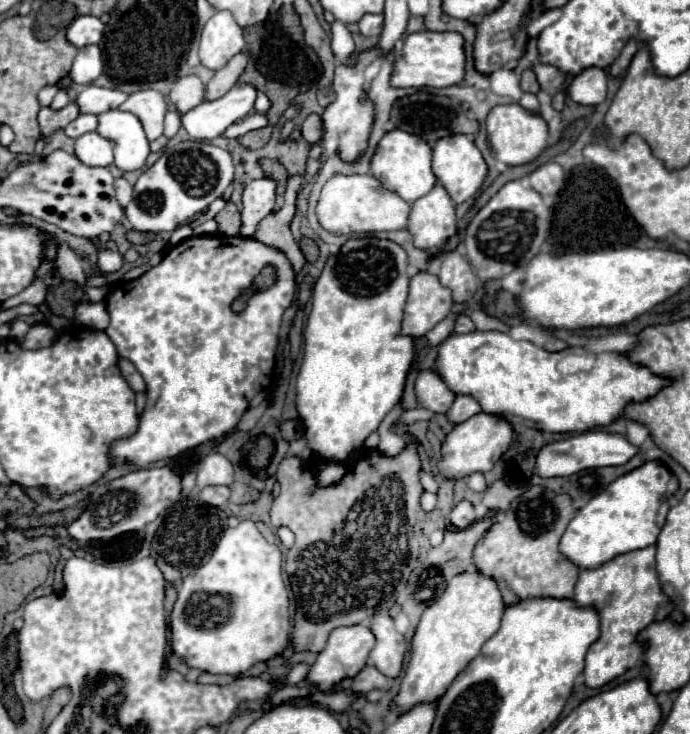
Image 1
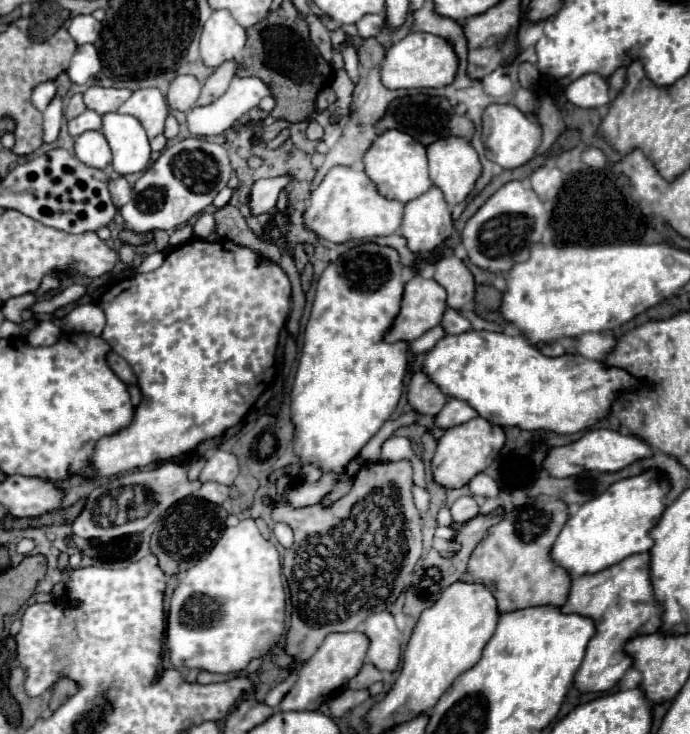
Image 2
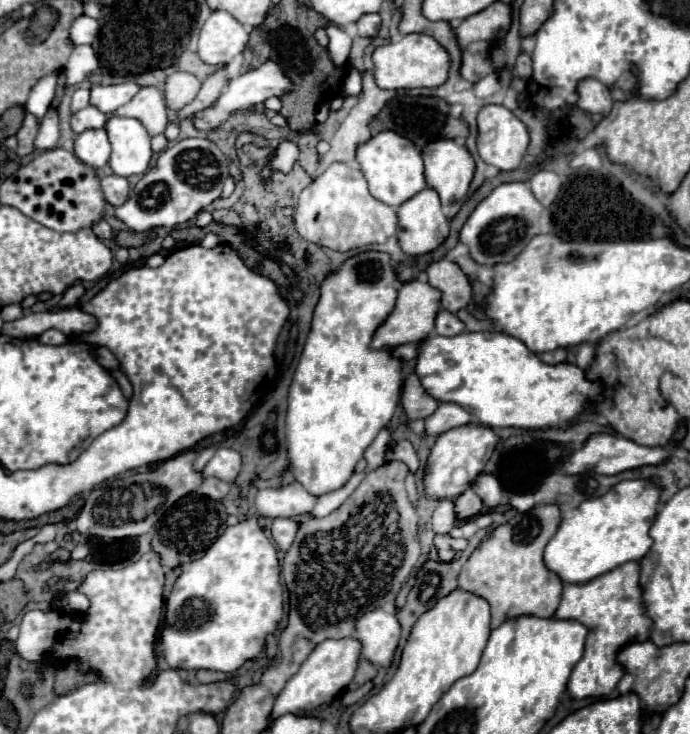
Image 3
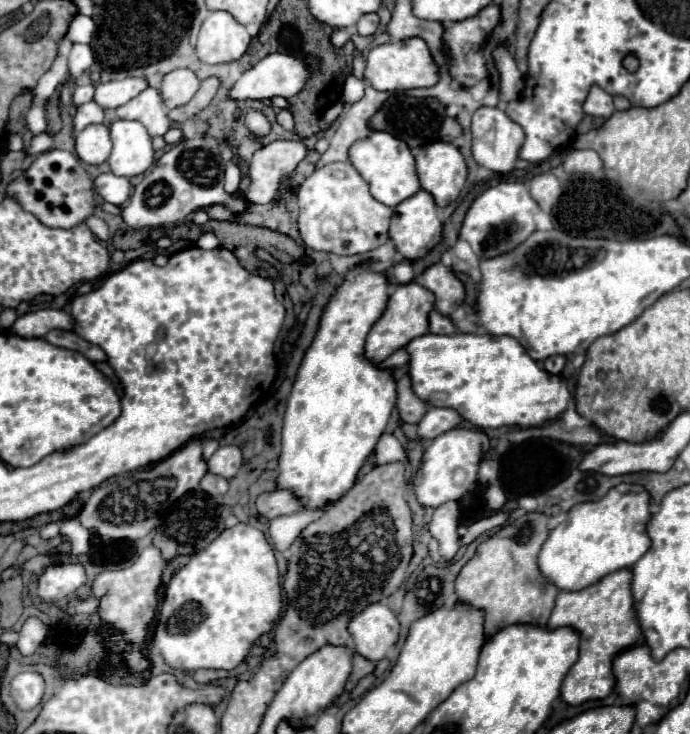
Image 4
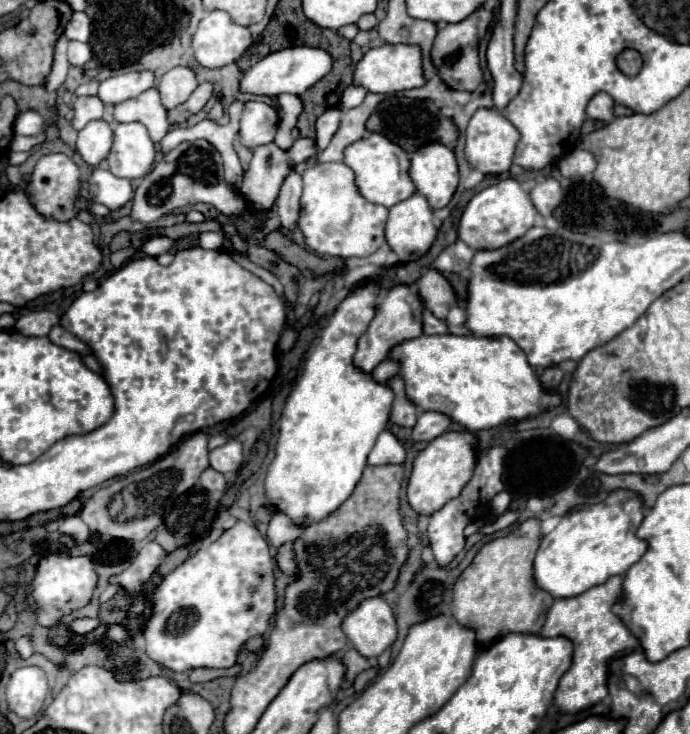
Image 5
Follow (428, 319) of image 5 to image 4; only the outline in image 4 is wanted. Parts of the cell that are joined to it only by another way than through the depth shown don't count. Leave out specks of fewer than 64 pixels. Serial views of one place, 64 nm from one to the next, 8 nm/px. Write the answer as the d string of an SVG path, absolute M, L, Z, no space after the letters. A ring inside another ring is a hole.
M432 310L432 312L430 312L430 332L432 332L432 334L452 336L452 334L458 332L458 328L454 326L454 322L452 322L448 316L442 316L440 312Z

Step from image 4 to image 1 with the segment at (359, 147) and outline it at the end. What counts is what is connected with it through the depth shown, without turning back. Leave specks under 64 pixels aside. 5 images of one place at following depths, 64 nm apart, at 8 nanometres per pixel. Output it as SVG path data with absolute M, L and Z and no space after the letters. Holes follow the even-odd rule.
M392 130L380 140L378 150L372 158L372 174L382 182L384 188L398 192L408 202L416 202L418 198L428 194L438 182L438 178L432 172L430 144L424 138L414 136L410 132L402 132L402 130Z

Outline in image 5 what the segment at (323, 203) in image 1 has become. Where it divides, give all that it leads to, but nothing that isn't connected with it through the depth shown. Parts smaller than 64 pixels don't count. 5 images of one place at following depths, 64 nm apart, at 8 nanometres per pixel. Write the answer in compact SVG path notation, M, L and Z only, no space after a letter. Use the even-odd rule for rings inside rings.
M344 162L314 164L302 172L304 190L300 198L298 226L304 234L306 246L316 254L328 254L338 258L368 256L376 252L384 242L384 228L388 220L388 208L368 202L358 186L354 172Z

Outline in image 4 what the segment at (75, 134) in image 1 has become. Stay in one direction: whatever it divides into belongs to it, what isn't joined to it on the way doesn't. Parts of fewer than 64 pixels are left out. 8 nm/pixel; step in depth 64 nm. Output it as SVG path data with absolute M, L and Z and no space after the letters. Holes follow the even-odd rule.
M88 102L88 104L82 104L76 108L76 114L74 114L76 132L82 132L90 124L102 124L102 122L104 122L104 110L98 108L98 104Z

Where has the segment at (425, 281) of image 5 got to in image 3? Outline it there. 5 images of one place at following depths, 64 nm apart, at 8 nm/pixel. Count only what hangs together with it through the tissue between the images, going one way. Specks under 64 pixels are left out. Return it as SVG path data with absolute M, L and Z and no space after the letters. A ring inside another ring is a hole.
M438 260L428 266L428 282L442 292L442 308L458 312L472 298L472 286L464 270L452 260Z

